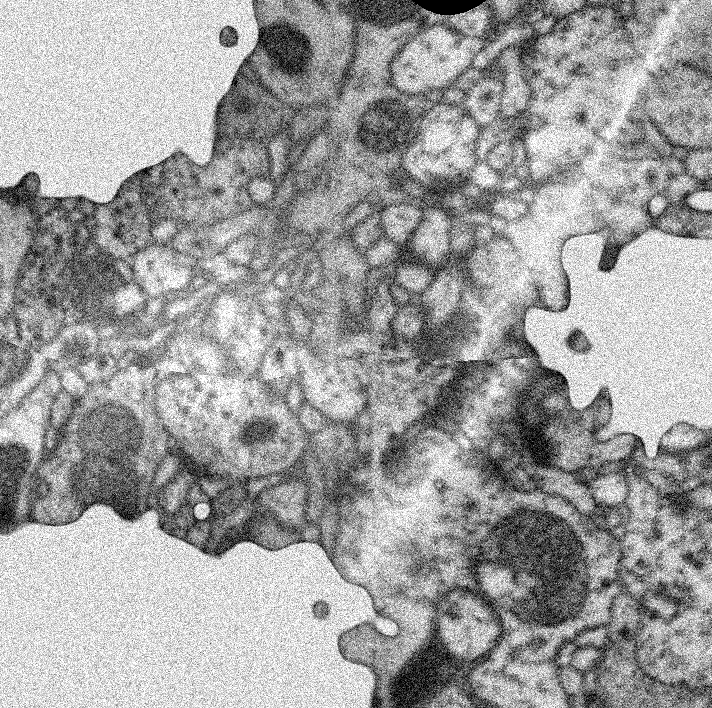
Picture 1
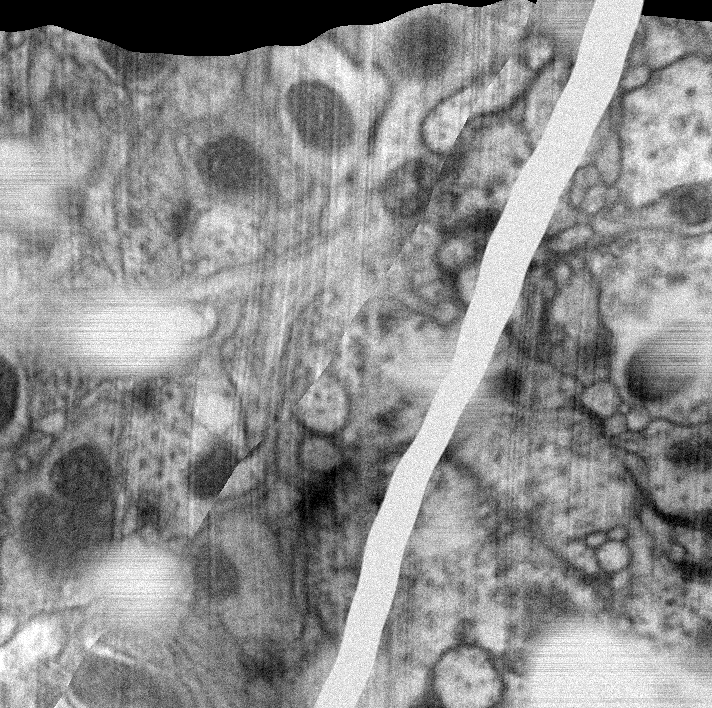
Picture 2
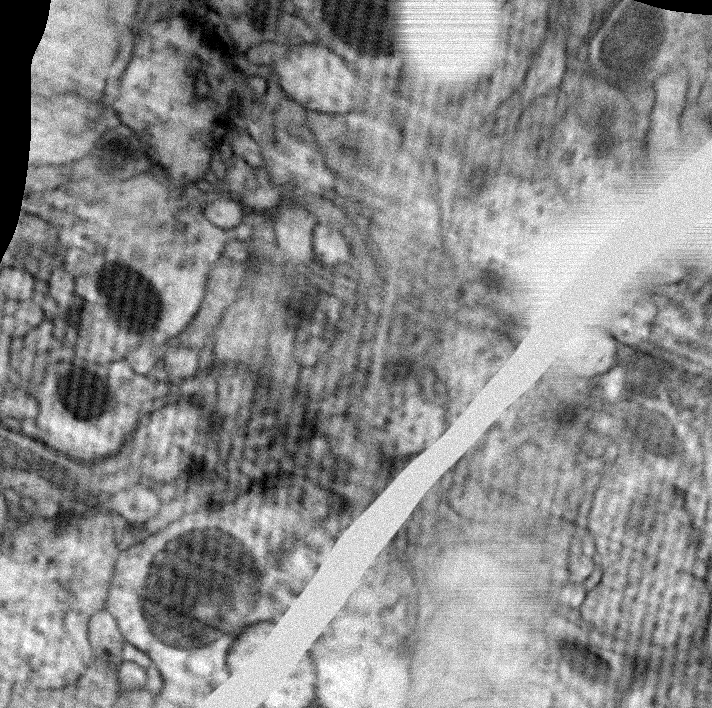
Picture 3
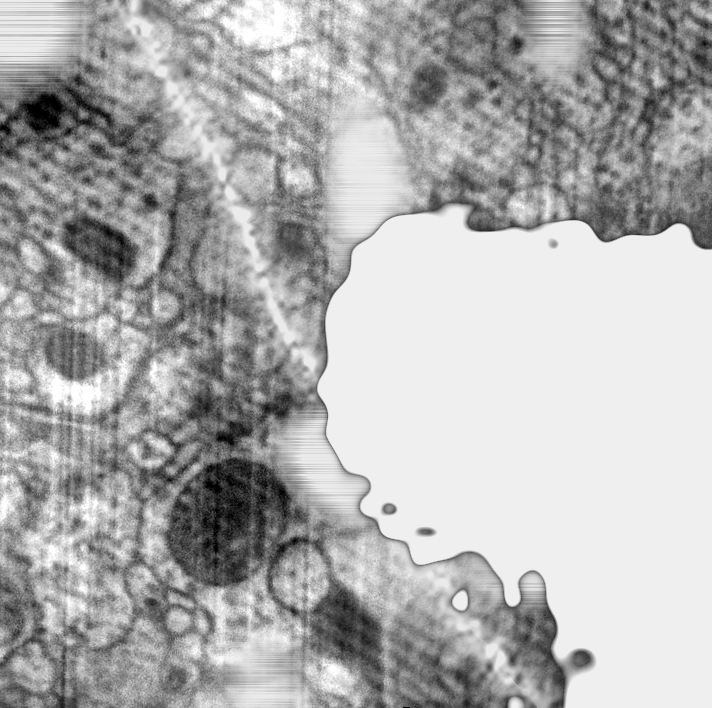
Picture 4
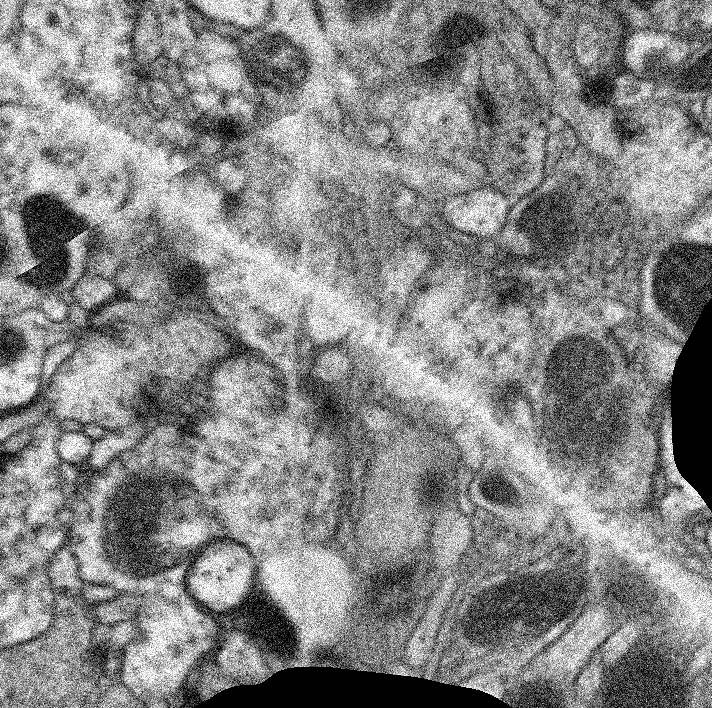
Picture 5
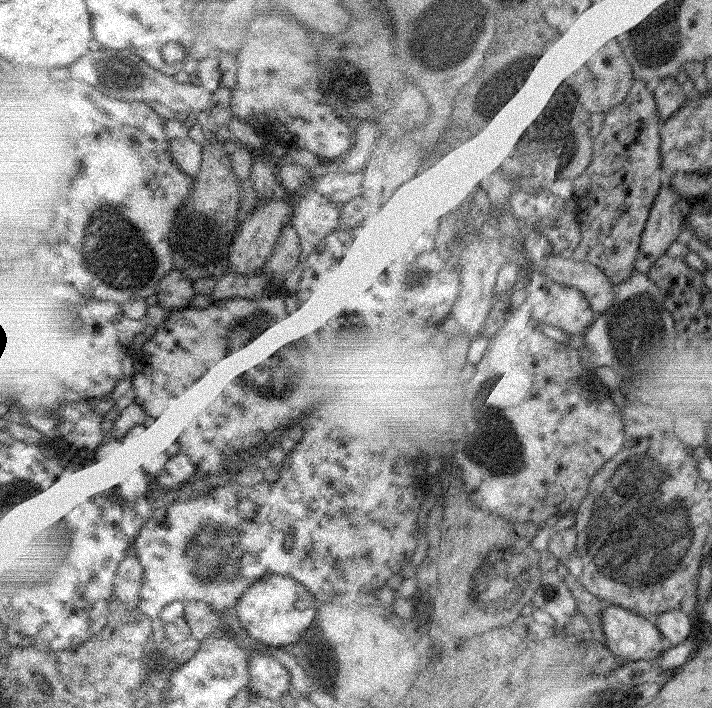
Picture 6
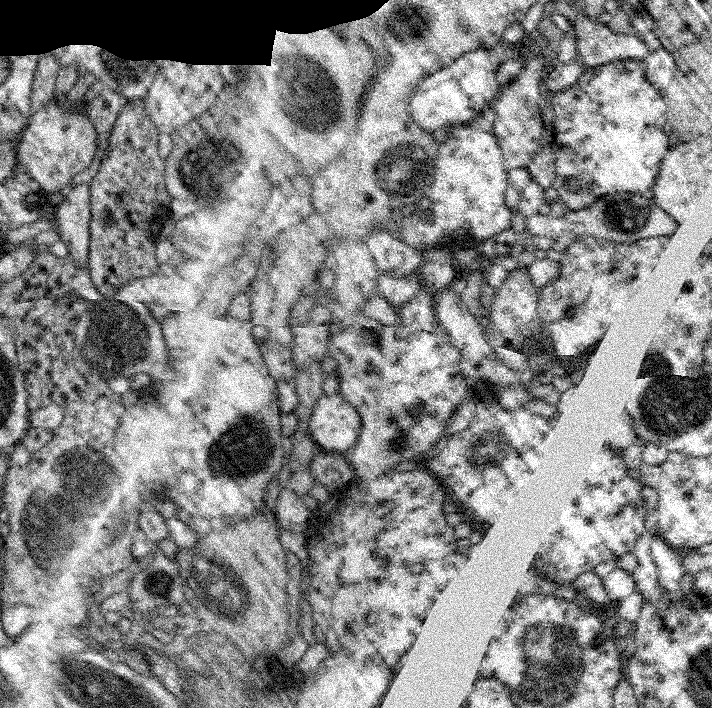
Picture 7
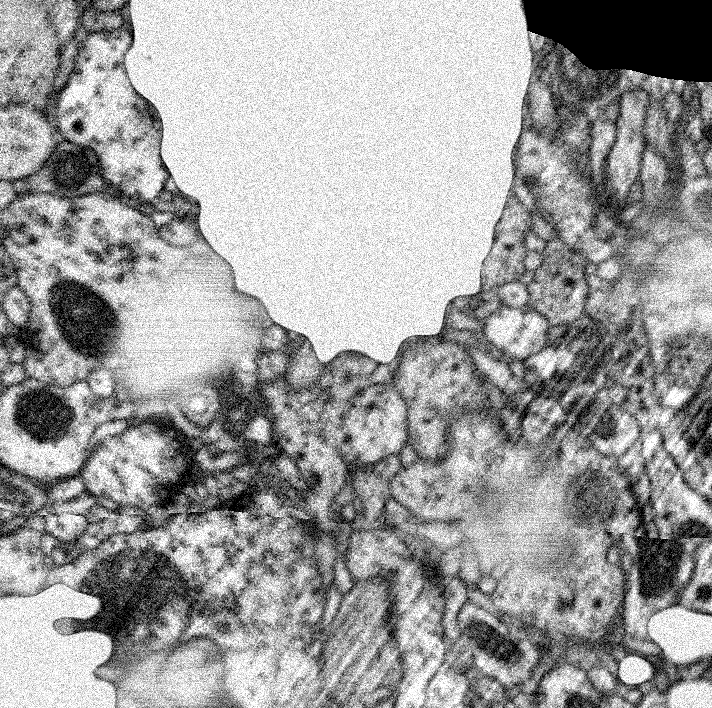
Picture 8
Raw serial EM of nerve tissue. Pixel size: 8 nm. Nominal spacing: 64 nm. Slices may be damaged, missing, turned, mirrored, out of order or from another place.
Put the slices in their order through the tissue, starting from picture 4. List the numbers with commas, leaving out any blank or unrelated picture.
4, 3, 8, 1, 5, 2, 7, 6

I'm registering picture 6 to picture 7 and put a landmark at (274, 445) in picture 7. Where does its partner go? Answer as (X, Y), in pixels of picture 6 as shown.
(467, 401)

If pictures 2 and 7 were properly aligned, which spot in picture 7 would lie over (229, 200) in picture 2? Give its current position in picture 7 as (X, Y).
(214, 206)

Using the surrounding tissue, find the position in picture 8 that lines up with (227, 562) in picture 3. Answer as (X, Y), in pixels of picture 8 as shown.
(160, 580)

